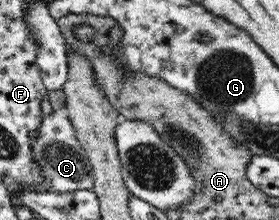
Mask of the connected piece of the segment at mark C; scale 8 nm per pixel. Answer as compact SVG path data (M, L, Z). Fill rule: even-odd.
M56 112L43 117L40 135L32 146L34 160L43 168L43 183L46 192L74 192L93 190L93 171L84 148L77 141L71 120L60 117Z

